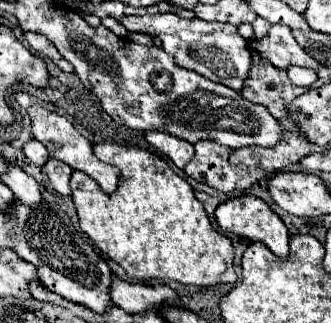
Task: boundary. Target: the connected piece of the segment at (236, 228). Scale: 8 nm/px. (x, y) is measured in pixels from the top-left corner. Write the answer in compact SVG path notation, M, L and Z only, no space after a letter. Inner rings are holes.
M240 195L240 197L230 197L226 201L222 201L216 211L216 221L218 225L222 227L222 231L230 231L230 233L236 233L240 237L246 237L250 241L260 241L264 243L276 257L280 259L286 259L288 257L288 241L290 241L290 235L288 235L288 229L286 225L282 223L282 219L258 197L252 197L252 195Z

